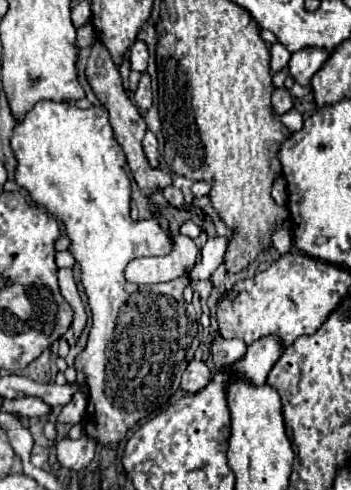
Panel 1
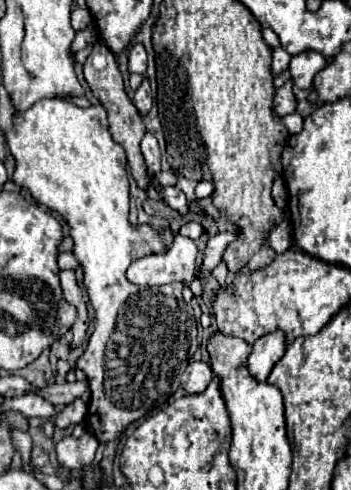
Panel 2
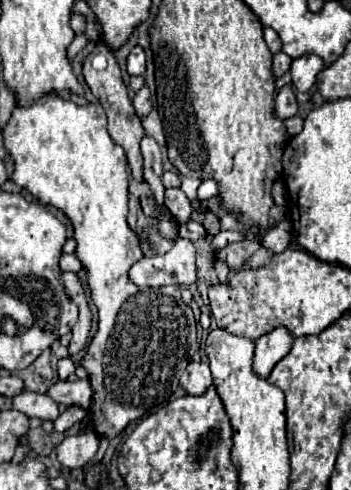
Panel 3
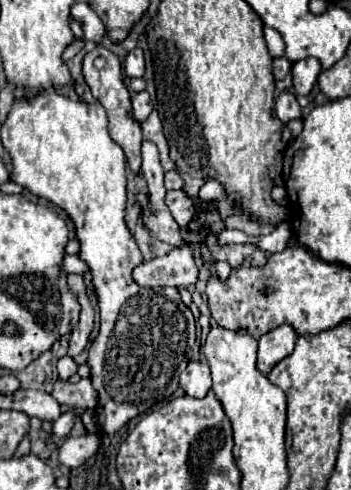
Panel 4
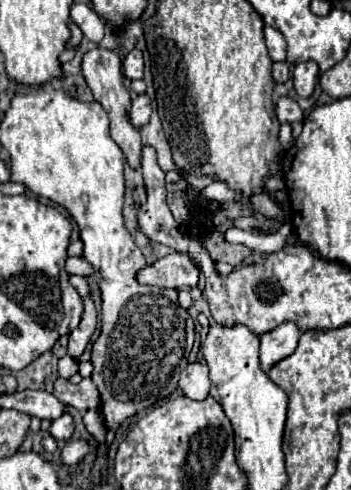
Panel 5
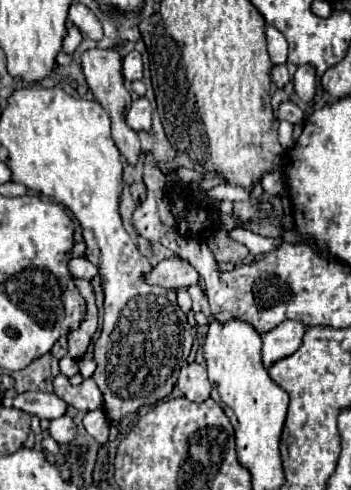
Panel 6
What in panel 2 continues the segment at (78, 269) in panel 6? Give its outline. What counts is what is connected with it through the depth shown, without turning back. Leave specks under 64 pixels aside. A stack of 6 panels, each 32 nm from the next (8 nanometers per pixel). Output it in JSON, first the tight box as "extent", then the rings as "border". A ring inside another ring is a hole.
{"extent":[58,252,80,270],"border":[[[62,252],[62,254],[58,256],[58,266],[60,266],[62,270],[76,270],[80,264],[78,264],[78,260],[76,260],[74,254]]]}

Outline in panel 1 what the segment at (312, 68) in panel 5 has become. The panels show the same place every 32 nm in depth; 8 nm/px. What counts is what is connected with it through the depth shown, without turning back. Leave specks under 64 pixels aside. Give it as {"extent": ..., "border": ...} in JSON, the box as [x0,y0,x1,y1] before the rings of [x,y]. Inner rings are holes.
{"extent":[288,48,328,86],"border":[[[320,48],[300,50],[300,52],[292,54],[292,58],[290,58],[290,64],[288,64],[290,76],[300,86],[310,86],[312,76],[326,64],[326,60],[328,60],[328,52],[324,52]]]}

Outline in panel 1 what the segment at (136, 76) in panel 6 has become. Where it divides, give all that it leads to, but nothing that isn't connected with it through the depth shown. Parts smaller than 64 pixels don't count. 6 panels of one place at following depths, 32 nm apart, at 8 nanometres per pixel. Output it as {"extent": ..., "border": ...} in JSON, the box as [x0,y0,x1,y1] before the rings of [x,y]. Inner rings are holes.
{"extent":[130,42,148,72],"border":[[[134,42],[130,48],[130,70],[136,72],[146,72],[146,64],[148,64],[148,48],[144,42]]]}

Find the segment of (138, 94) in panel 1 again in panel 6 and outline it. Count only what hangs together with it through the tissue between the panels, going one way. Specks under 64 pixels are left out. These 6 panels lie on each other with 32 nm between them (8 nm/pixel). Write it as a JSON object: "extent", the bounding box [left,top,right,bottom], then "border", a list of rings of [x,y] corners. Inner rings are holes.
{"extent":[126,98,152,134],"border":[[[138,98],[132,102],[130,112],[126,114],[126,124],[136,132],[152,134],[152,108],[146,98]]]}

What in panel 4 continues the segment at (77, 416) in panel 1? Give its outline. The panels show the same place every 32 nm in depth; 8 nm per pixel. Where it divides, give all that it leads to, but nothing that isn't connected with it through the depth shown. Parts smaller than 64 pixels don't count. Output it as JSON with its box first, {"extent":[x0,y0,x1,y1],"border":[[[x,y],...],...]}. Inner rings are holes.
{"extent":[52,412,74,438],"border":[[[64,412],[58,420],[52,422],[52,434],[58,438],[66,438],[72,428],[74,428],[74,414],[72,412]]]}

